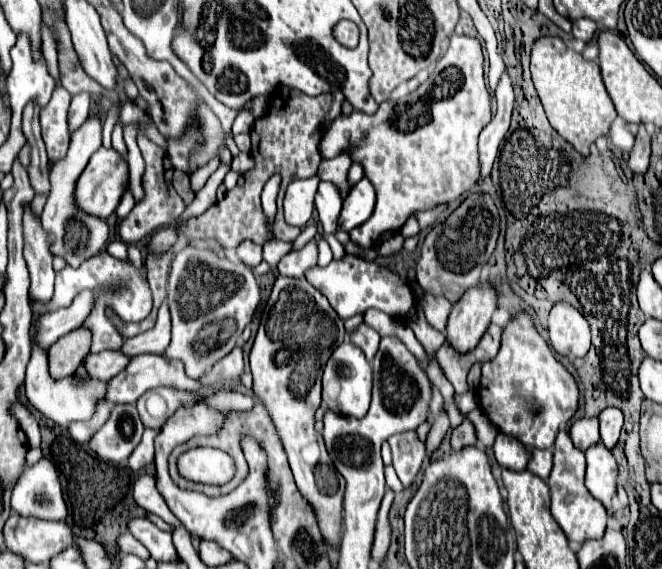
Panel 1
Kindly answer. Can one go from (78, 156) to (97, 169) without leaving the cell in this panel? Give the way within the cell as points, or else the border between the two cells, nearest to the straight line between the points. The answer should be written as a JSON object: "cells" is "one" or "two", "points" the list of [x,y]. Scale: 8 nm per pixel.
{"cells":"two","points":[[102,146],[93,153],[89,164],[79,177],[76,184],[75,199],[83,211],[106,218]]}

